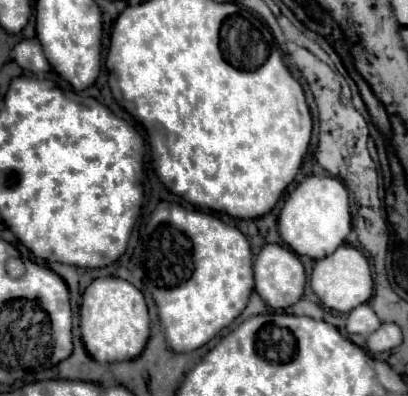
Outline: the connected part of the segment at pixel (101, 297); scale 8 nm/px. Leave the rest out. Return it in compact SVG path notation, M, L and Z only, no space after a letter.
M119 277L93 279L81 303L81 339L89 355L99 363L135 359L149 339L149 313L143 293Z

